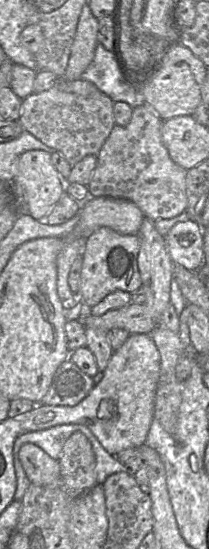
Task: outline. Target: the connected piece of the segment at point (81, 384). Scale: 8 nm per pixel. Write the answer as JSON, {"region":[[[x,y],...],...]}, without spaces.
{"region":[[[68,359],[54,373],[50,387],[39,404],[76,406],[89,394],[94,385],[93,378]]]}

